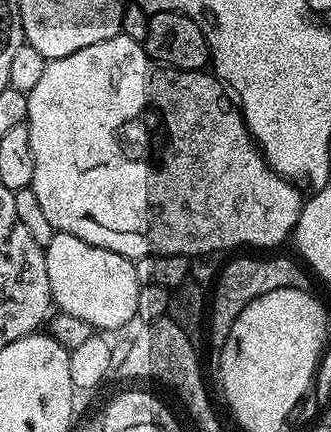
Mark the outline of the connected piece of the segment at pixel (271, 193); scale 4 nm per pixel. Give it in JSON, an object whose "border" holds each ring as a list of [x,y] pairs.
{"border":[[[121,33],[108,41],[96,41],[96,45],[76,49],[76,53],[68,57],[49,60],[40,81],[26,96],[28,113],[25,121],[34,162],[29,187],[36,193],[44,217],[48,217],[55,231],[72,233],[72,237],[80,237],[80,241],[88,241],[88,245],[112,249],[112,253],[120,253],[132,260],[149,255],[210,255],[221,247],[238,247],[241,243],[250,247],[274,247],[285,239],[287,242],[293,236],[302,212],[304,195],[298,192],[301,190],[295,184],[283,175],[277,175],[267,165],[257,143],[250,137],[241,110],[229,98],[226,100],[222,91],[223,84],[213,74],[205,70],[177,71],[175,67],[159,65],[148,57],[143,44]]]}

